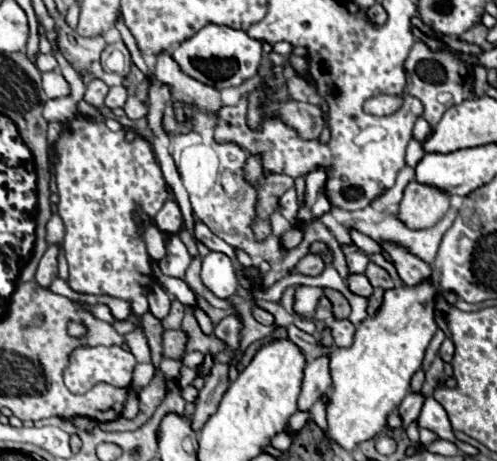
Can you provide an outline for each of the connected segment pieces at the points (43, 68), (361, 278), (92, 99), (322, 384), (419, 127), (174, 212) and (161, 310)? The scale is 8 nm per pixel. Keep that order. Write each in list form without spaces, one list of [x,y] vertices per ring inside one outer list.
[[[37,52],[35,66],[39,68],[39,72],[49,72],[49,70],[55,70],[55,68],[57,68],[57,60],[55,60],[55,56],[51,56],[51,54],[41,54],[41,52]]]
[[[351,274],[347,278],[347,286],[349,286],[349,290],[353,294],[363,296],[363,298],[369,298],[371,292],[373,292],[373,288],[371,288],[371,284],[369,284],[369,280],[367,280],[365,274]]]
[[[93,78],[93,80],[89,82],[83,98],[85,98],[87,104],[97,106],[97,108],[103,108],[103,100],[105,100],[105,96],[107,96],[107,90],[109,90],[109,86],[107,86],[103,80]]]
[[[323,354],[313,362],[307,362],[303,372],[305,374],[303,374],[303,384],[299,394],[299,410],[309,410],[331,388],[329,356]]]
[[[419,118],[419,120],[415,122],[413,138],[415,138],[415,140],[419,140],[419,142],[425,142],[425,140],[431,136],[431,132],[433,132],[433,128],[431,128],[423,118]]]
[[[167,200],[163,204],[163,208],[157,212],[155,216],[155,226],[165,234],[165,236],[171,236],[171,234],[177,234],[177,230],[181,228],[181,210],[177,206],[177,202],[173,200]]]
[[[155,284],[155,286],[151,288],[151,292],[149,292],[147,298],[149,298],[149,312],[151,312],[155,318],[163,320],[163,318],[169,314],[169,308],[171,308],[171,300],[169,300],[167,292],[165,292],[159,284]]]

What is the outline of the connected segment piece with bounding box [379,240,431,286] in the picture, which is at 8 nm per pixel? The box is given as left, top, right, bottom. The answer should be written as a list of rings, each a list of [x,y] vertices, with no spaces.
[[[383,240],[383,242],[379,242],[379,246],[383,248],[385,260],[391,262],[391,264],[397,268],[399,278],[401,278],[407,286],[419,284],[419,282],[423,282],[423,280],[427,280],[427,278],[431,276],[431,266],[429,266],[427,262],[423,262],[419,256],[411,254],[411,252],[409,252],[407,248],[403,248],[401,244]]]

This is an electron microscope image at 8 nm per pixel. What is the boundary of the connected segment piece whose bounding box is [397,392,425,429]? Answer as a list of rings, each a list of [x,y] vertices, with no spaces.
[[[409,392],[405,398],[403,398],[397,412],[401,416],[403,421],[403,427],[406,429],[413,421],[418,419],[422,405],[423,396],[421,394],[413,394]]]

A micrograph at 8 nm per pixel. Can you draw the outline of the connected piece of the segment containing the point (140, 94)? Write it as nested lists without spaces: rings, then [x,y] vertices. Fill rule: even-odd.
[[[145,78],[139,88],[137,88],[137,94],[135,96],[129,96],[123,110],[127,114],[129,120],[137,120],[137,118],[143,118],[147,114],[147,86],[149,86],[149,80]]]

